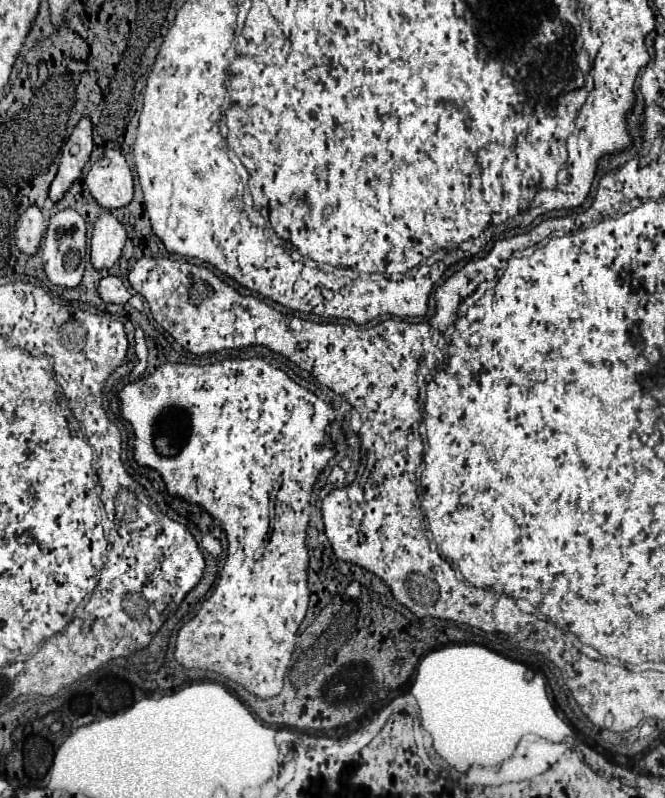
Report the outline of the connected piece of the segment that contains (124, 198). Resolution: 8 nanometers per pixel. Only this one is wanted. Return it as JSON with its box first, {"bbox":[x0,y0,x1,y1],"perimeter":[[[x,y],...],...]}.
{"bbox":[85,149,133,209],"perimeter":[[[107,149],[103,157],[91,165],[85,185],[105,209],[125,207],[133,199],[133,175],[117,149]]]}

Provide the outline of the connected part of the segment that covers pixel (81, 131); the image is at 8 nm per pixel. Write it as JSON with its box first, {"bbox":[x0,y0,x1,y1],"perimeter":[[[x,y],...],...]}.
{"bbox":[49,117,93,201],"perimeter":[[[83,117],[77,127],[73,129],[69,141],[63,147],[63,155],[61,155],[61,165],[59,171],[51,183],[49,189],[49,199],[59,201],[65,191],[69,189],[69,185],[81,175],[83,167],[89,161],[89,155],[93,151],[93,137],[91,137],[91,121],[89,117]]]}

